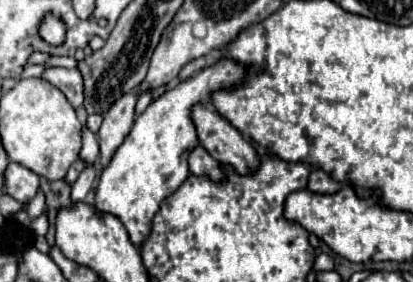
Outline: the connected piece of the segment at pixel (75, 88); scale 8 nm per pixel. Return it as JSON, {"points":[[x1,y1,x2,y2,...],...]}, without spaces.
{"points":[[48,67,42,73,42,79,58,87,66,99,74,105,74,109,82,107,84,101,84,87,82,87,82,75,78,69,64,69,64,67]]}

